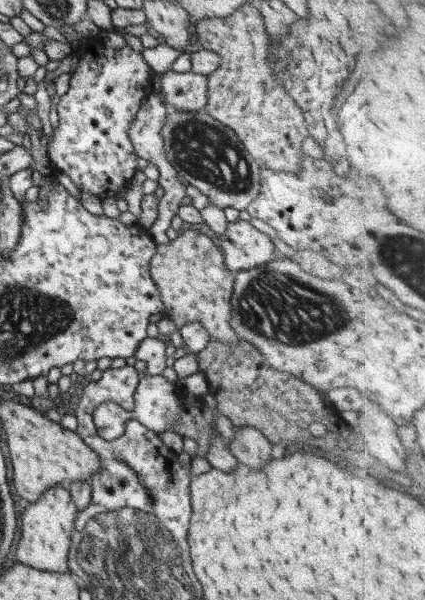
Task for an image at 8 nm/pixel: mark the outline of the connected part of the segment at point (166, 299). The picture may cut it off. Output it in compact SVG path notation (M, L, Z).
M186 230L177 235L173 234L169 243L159 244L156 249L155 256L150 262L150 273L164 303L163 316L173 320L177 328L189 323L201 323L211 338L225 341L230 346L238 345L243 339L239 339L230 327L231 317L233 317L230 299L234 294L235 273L231 273L224 265L224 256L220 247L217 247L205 234L197 230Z

